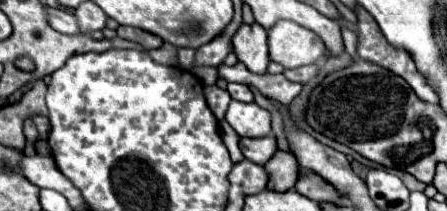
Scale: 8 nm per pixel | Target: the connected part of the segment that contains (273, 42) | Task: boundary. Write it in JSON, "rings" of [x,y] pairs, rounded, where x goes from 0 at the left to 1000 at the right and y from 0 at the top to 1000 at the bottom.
{"rings":[[[620,100],[597,147],[602,270],[638,327],[696,308],[727,261],[727,204],[660,100]]]}

